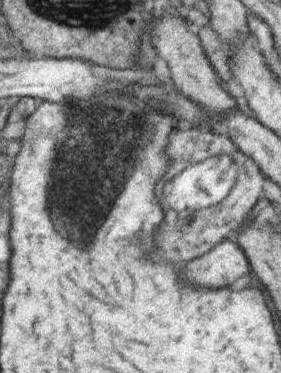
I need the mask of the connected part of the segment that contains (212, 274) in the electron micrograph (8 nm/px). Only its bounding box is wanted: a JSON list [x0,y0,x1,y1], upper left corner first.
[182,238,252,287]

